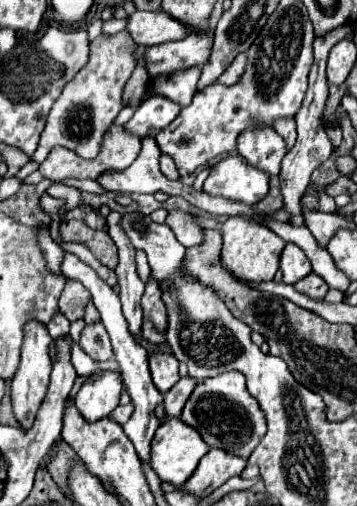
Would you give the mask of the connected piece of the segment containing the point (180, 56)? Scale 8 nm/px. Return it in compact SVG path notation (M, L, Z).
M209 31L205 37L187 35L185 39L179 41L169 41L163 45L143 49L149 79L153 81L157 75L169 75L177 69L203 65L209 59L211 39L213 31Z

